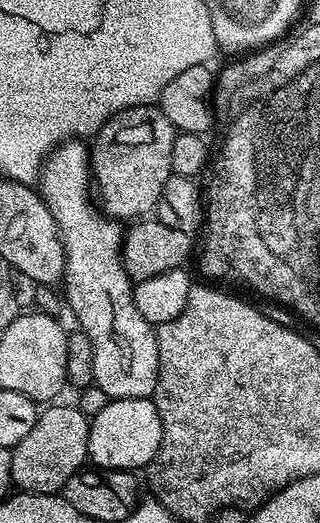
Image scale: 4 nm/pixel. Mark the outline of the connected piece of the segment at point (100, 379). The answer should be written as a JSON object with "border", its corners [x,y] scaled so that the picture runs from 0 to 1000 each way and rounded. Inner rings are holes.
{"border":[[[244,264],[188,273],[144,304],[116,344],[134,386],[159,402],[166,423],[184,434],[184,459],[197,465],[197,530],[191,549],[209,554],[209,579],[234,600],[244,623],[291,652],[294,738],[328,748],[353,763],[472,763],[484,753],[497,719],[497,669],[484,650],[488,627],[441,598],[428,598],[416,535],[384,511],[378,474],[388,436],[363,421],[322,409],[291,386],[291,337],[284,293],[275,275]]]}

